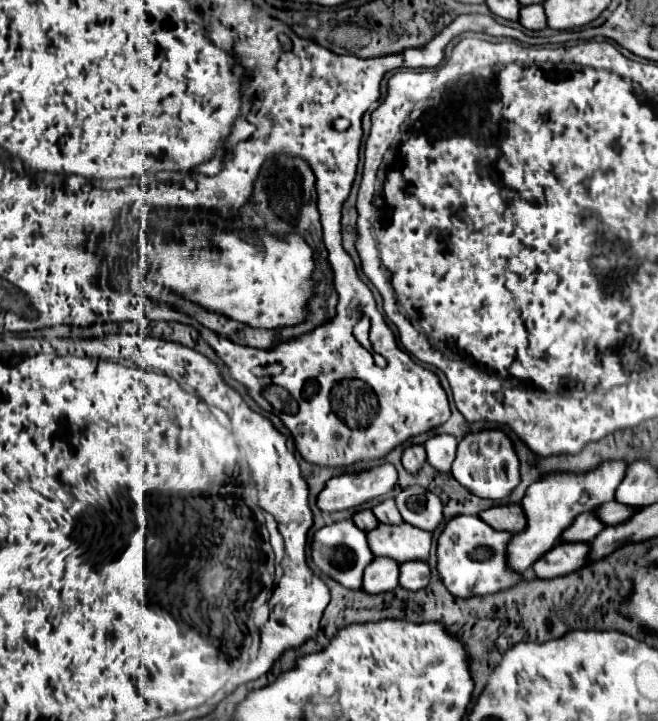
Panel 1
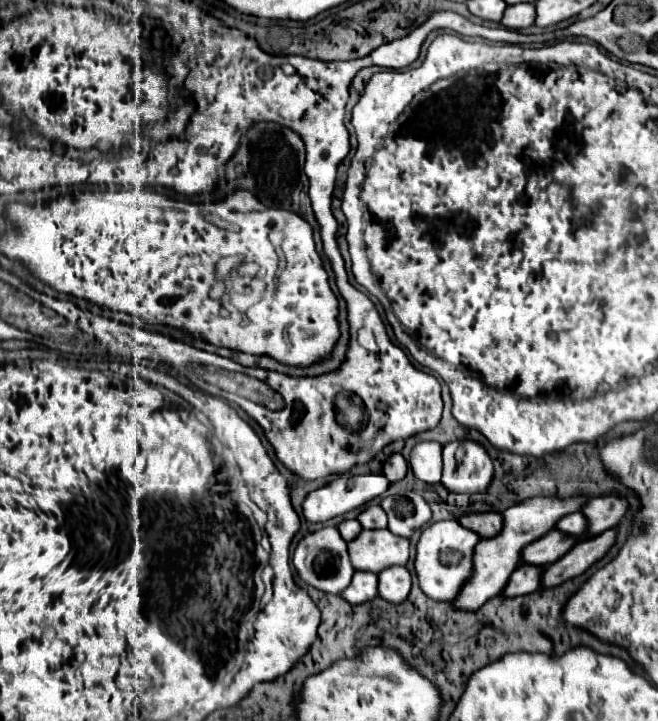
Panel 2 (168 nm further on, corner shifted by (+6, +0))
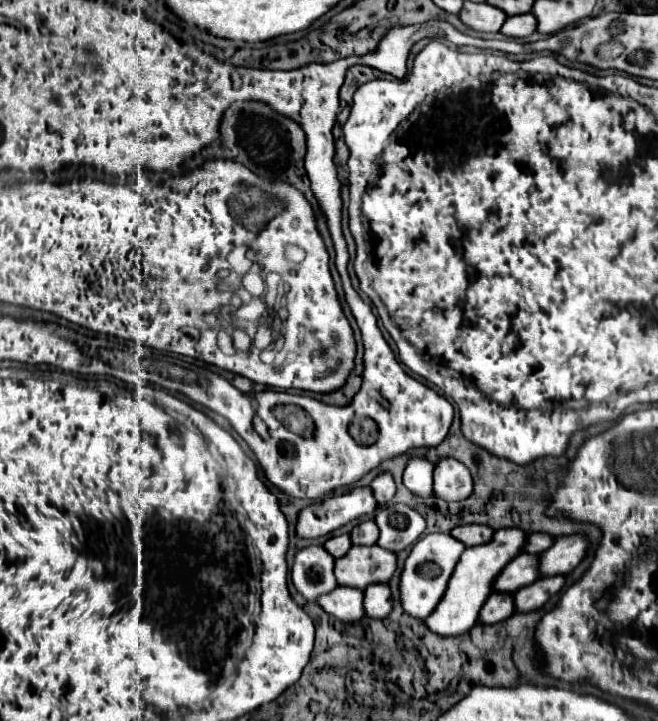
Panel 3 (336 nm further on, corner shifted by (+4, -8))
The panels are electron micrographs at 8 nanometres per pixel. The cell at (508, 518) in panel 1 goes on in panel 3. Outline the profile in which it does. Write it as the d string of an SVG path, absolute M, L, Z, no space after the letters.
M465 524L465 526L457 526L449 532L455 540L463 542L465 546L479 546L479 544L487 544L487 540L493 538L493 530L479 526L479 524Z

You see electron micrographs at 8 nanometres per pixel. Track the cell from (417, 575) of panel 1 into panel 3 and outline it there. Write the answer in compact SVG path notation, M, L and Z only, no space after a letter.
M373 584L363 592L363 612L369 618L385 618L391 612L391 592L387 584Z

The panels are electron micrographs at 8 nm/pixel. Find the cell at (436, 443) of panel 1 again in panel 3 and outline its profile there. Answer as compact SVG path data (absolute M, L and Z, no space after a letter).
M411 458L405 472L403 472L403 484L405 488L421 498L427 498L433 494L433 464L425 458Z

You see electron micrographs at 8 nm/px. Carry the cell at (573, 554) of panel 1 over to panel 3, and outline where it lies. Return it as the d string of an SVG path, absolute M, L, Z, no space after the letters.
M493 592L493 596L489 596L489 600L485 600L485 604L481 606L481 614L477 620L481 624L497 624L501 620L507 620L513 612L513 596Z

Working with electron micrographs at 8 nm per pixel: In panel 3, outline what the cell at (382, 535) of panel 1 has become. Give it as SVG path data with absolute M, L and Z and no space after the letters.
M377 544L369 548L351 546L343 558L335 560L335 578L339 586L365 590L369 584L385 584L397 568L397 556Z

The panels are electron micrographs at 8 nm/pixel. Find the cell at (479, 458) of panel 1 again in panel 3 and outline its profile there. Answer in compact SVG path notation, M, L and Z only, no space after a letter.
M443 458L435 464L433 494L441 500L465 500L473 492L469 470L455 458Z

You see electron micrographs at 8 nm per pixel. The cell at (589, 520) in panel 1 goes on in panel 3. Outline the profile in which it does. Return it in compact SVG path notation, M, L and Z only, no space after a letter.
M519 552L503 568L503 572L499 572L499 576L493 582L493 590L513 594L519 588L529 586L535 580L537 580L537 556L529 556L525 552Z

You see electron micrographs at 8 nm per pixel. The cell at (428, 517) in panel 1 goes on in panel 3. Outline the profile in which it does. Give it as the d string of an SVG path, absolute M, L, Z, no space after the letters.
M387 504L377 508L375 524L379 526L377 546L395 554L417 542L425 530L425 520L405 504Z

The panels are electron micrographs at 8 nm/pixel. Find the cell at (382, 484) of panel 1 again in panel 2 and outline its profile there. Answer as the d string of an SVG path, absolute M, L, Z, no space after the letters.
M341 474L329 484L307 494L303 514L309 522L327 522L381 496L389 486L383 474Z

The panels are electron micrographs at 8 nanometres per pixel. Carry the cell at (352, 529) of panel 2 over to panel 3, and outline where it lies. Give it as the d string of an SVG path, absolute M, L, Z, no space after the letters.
M343 534L343 536L333 536L333 538L329 538L329 540L323 544L323 548L325 548L333 558L341 558L341 556L345 556L345 552L351 548L351 546L349 546L349 536L347 536L347 534Z

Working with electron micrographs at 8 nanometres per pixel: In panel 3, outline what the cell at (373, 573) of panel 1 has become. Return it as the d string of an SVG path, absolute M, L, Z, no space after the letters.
M339 586L333 592L319 596L317 604L333 618L337 618L343 624L353 624L359 622L365 614L361 610L361 600L363 592L357 592L357 588L345 588Z

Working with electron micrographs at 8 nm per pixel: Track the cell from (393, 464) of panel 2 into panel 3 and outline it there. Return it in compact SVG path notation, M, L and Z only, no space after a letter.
M387 472L379 474L371 482L371 488L373 488L373 496L375 496L379 506L385 506L395 496L395 482L393 482L393 476L387 474Z

